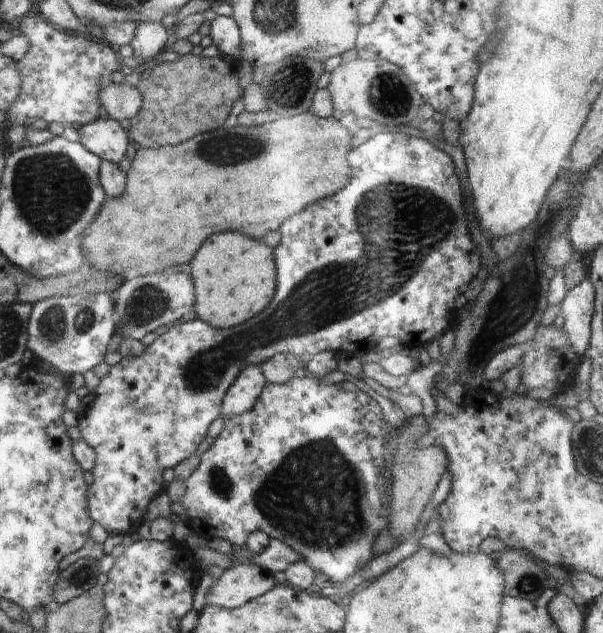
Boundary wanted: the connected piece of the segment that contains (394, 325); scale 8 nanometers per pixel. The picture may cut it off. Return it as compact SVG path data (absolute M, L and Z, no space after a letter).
M376 131L371 139L355 147L348 156L352 170L352 177L347 187L343 187L339 193L335 193L329 199L323 199L319 203L307 205L303 211L291 215L281 225L281 244L275 249L275 261L277 271L277 288L273 301L265 311L255 315L253 319L245 321L243 325L237 325L233 329L215 329L201 319L189 321L189 323L175 323L169 327L169 331L160 332L157 337L145 347L141 355L123 357L117 365L109 369L109 373L101 379L101 383L93 392L95 399L87 405L78 415L77 427L81 432L81 438L95 451L95 464L90 471L93 483L86 487L87 514L93 523L98 523L107 534L130 535L135 529L145 523L149 517L149 505L151 501L163 493L165 481L163 471L167 468L174 469L181 461L188 459L199 447L201 441L208 435L209 426L220 417L222 400L235 382L239 373L248 366L262 365L276 354L292 354L300 359L305 353L316 355L325 351L338 353L347 347L347 343L361 343L373 335L377 337L398 337L403 341L403 346L426 346L433 340L438 340L449 325L449 315L454 308L454 302L460 294L468 289L469 283L475 278L481 269L480 243L471 241L467 231L467 219L463 211L464 197L461 192L460 181L455 174L455 166L452 158L444 151L438 149L427 138L408 137L402 133L381 133Z

